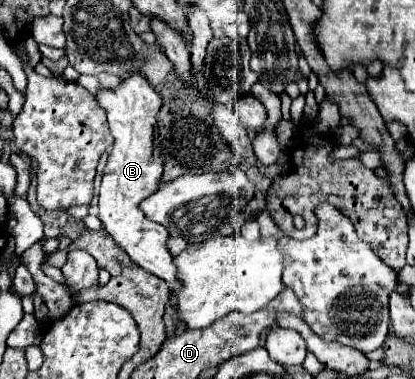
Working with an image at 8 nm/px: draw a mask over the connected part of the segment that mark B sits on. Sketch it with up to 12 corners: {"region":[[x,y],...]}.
{"region":[[132,73],[100,89],[114,147],[100,185],[106,233],[148,273],[178,281],[168,231],[140,201],[160,187],[160,95]]}

